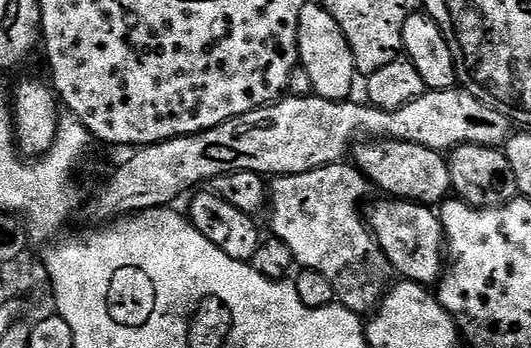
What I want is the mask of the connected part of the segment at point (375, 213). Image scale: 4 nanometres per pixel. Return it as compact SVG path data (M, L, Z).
M382 199L368 209L368 224L379 247L384 251L391 270L399 278L430 287L442 276L444 268L444 238L441 216L431 206L416 201Z

